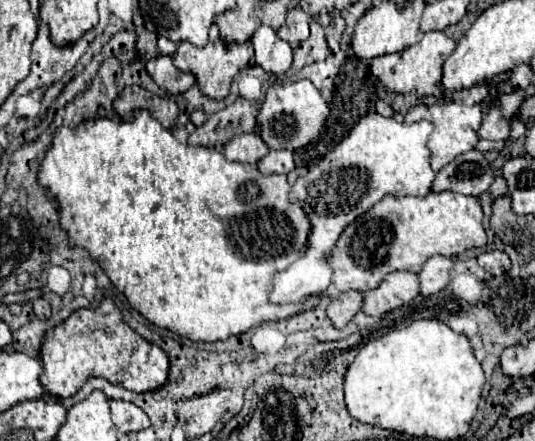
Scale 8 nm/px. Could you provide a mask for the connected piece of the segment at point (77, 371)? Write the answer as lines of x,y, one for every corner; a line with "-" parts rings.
105,300
95,310
79,308
63,324
49,330
41,346
41,360
45,364
41,384
49,394
59,398
73,396
89,378
95,376
133,392
149,392
163,386
169,372
167,354
157,344
147,342
129,328
121,310
111,300

